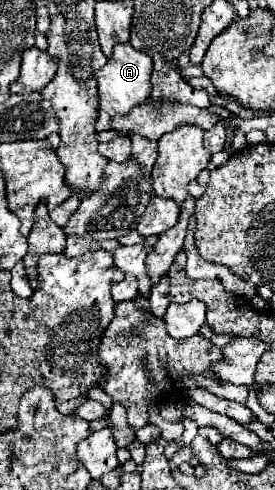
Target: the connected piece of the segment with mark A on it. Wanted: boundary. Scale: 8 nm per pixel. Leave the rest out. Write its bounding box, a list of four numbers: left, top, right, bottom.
[96,43,152,131]

